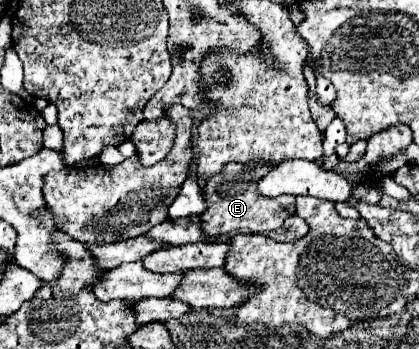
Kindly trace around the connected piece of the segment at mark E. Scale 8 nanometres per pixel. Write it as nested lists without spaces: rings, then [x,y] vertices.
[[[228,164],[222,176],[214,176],[202,188],[206,210],[200,218],[200,232],[204,234],[226,234],[234,231],[240,233],[262,234],[278,230],[282,222],[295,214],[295,196],[278,197],[260,196],[256,192],[256,180],[268,172],[266,164]]]

